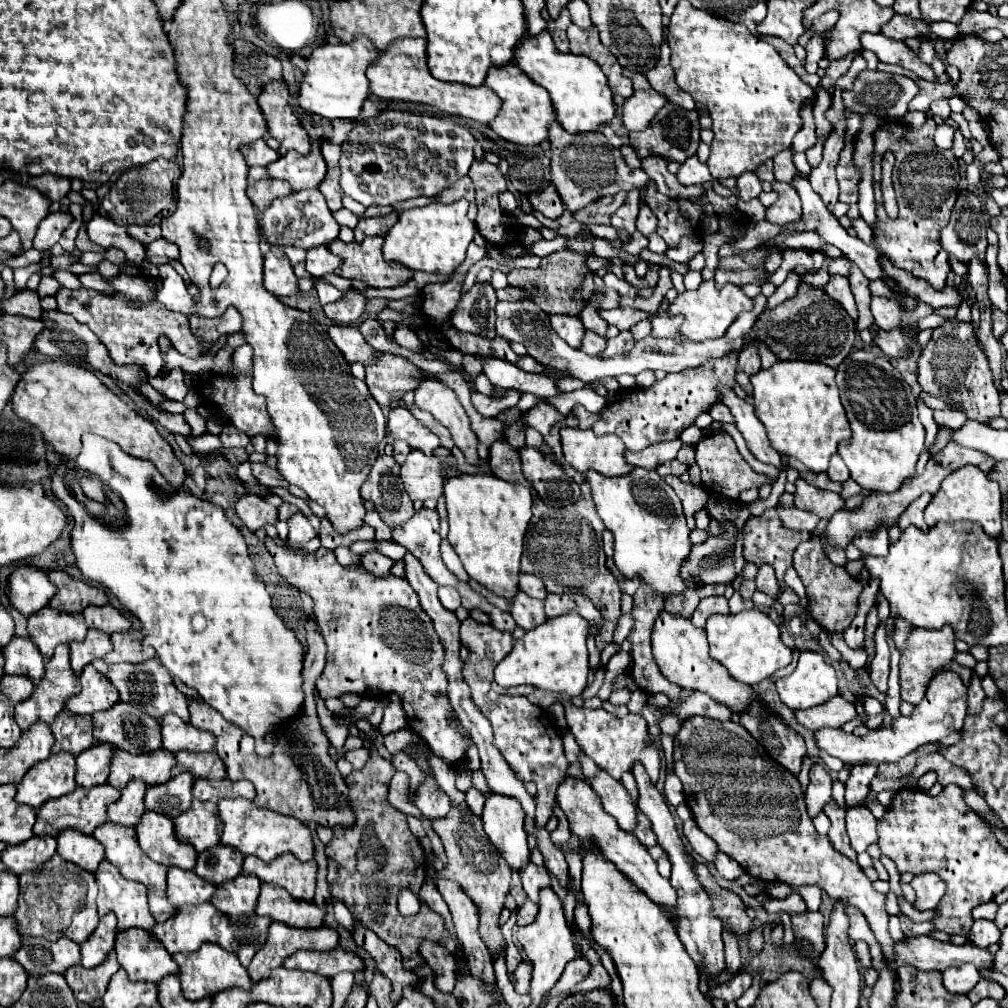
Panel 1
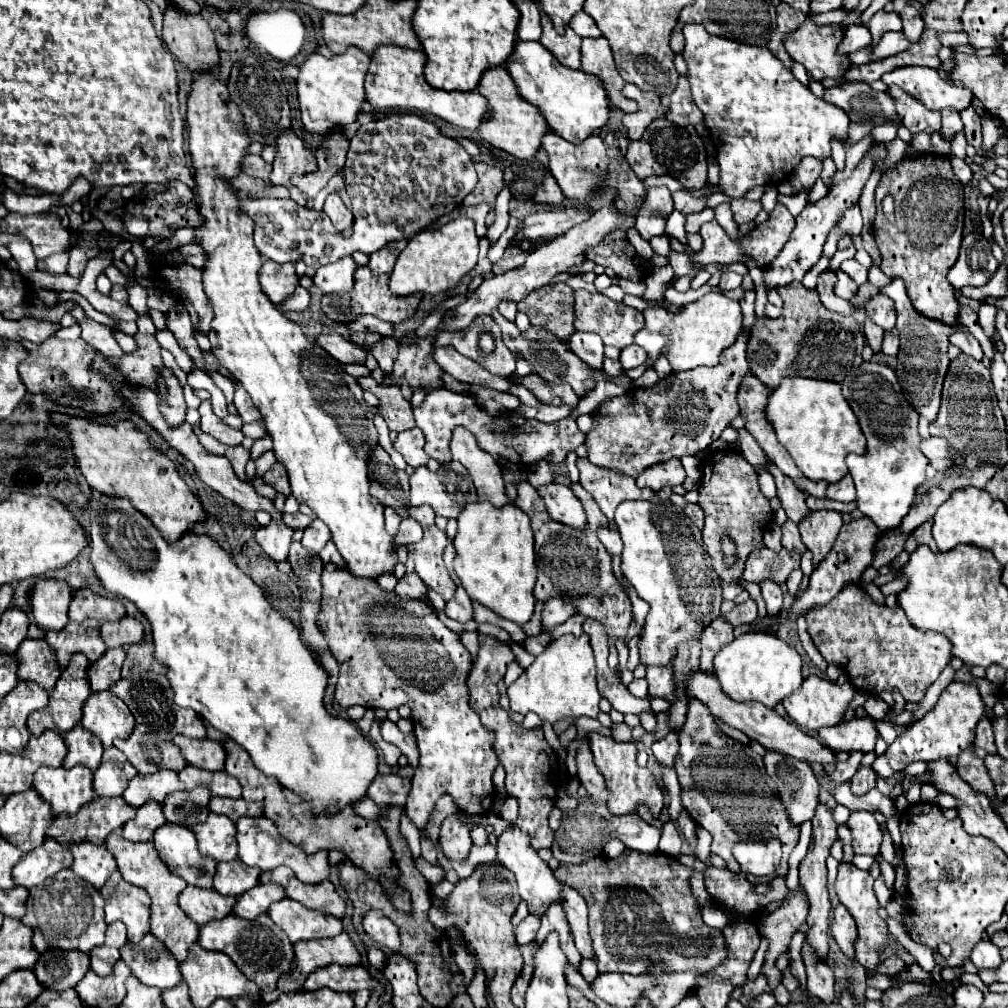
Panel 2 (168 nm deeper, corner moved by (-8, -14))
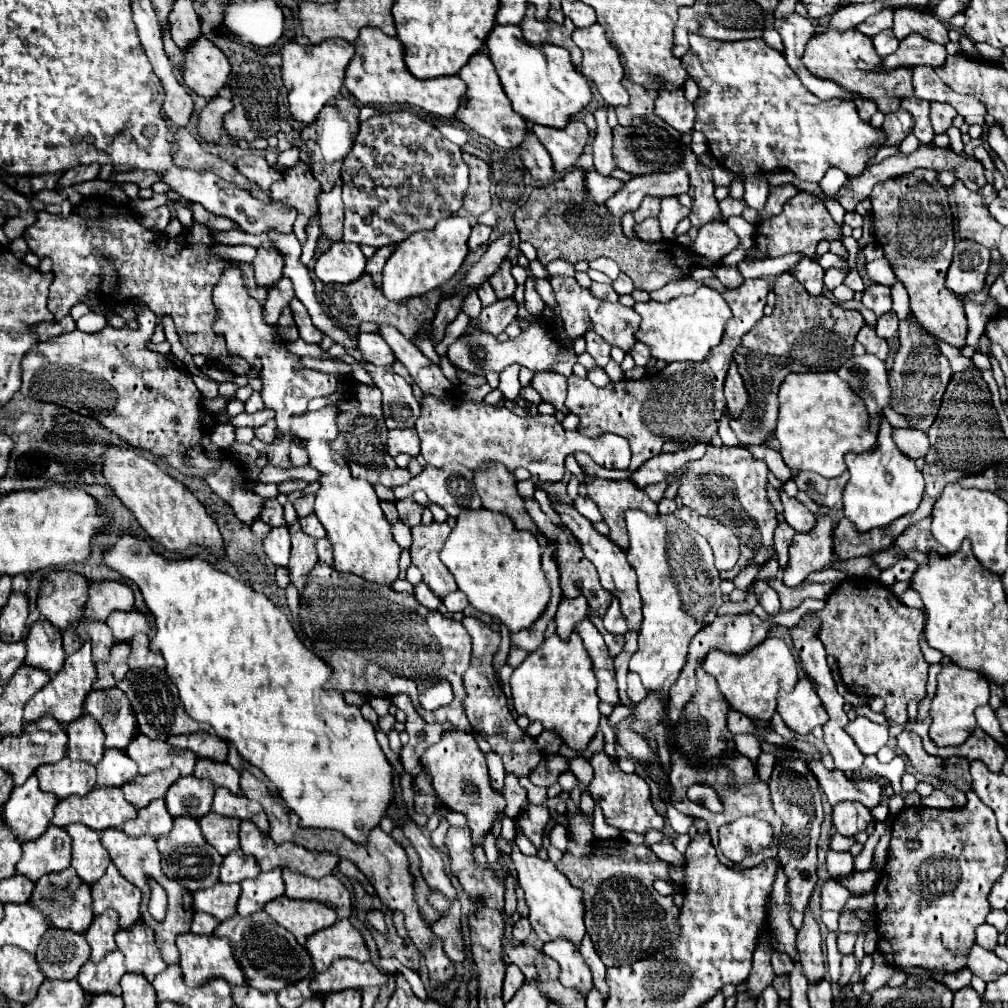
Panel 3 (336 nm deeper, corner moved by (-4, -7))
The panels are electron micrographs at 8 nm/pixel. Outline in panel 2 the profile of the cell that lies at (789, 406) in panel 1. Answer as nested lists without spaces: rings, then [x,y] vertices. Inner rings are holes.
[[[785,377],[781,381],[781,385],[771,391],[767,407],[765,407],[765,415],[775,429],[779,443],[789,451],[795,465],[811,481],[825,479],[829,483],[837,483],[847,473],[845,455],[849,451],[865,453],[865,435],[863,435],[863,431],[857,423],[857,417],[853,415],[851,407],[847,405],[845,397],[841,395],[841,385],[839,383],[821,381],[821,379],[805,379],[805,377]]]

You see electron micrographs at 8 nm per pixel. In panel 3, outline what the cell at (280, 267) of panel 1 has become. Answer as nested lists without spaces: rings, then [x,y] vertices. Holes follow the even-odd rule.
[[[267,242],[257,248],[257,256],[253,258],[251,266],[259,286],[273,286],[283,276],[283,256]]]

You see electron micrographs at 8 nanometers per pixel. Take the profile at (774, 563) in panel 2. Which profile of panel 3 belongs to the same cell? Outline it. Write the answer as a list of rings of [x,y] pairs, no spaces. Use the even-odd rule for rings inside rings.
[[[749,566],[749,568],[745,568],[743,572],[739,572],[739,574],[733,578],[735,588],[739,588],[739,590],[747,590],[747,586],[755,580],[757,572],[759,572],[759,568],[757,568],[757,566]]]

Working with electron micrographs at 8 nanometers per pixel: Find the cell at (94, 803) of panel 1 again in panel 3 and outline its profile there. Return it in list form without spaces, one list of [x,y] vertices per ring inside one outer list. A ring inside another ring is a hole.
[[[93,788],[85,796],[69,796],[59,800],[51,824],[65,828],[71,822],[81,822],[97,832],[105,828],[121,828],[125,820],[137,816],[121,788]]]

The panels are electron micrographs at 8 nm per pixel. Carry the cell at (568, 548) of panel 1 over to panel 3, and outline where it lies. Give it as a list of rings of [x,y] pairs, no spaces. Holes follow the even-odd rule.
[[[525,500],[525,508],[529,508],[529,516],[533,516],[533,520],[537,520],[537,526],[541,528],[541,532],[545,532],[547,540],[553,540],[557,544],[557,554],[559,554],[559,570],[561,570],[561,590],[563,590],[563,596],[565,598],[577,598],[577,596],[585,596],[587,602],[589,602],[589,620],[597,626],[597,630],[603,634],[605,638],[605,644],[609,648],[609,654],[615,658],[621,650],[623,650],[623,644],[625,644],[625,638],[623,636],[615,636],[611,632],[605,630],[603,626],[603,616],[611,604],[611,592],[607,592],[601,584],[599,584],[599,576],[597,576],[597,570],[593,568],[593,564],[583,556],[581,552],[581,546],[579,544],[569,544],[569,530],[563,530],[563,528],[557,528],[553,526],[553,522],[541,512],[537,500]]]

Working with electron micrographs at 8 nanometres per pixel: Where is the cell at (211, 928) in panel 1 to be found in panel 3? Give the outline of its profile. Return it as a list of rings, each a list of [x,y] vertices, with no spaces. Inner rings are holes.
[[[265,910],[247,918],[233,916],[221,922],[215,930],[215,936],[231,940],[235,960],[245,972],[247,984],[261,992],[279,992],[287,984],[295,984],[313,972],[313,962],[305,946],[301,946],[295,936],[289,934],[281,924],[273,922]]]

